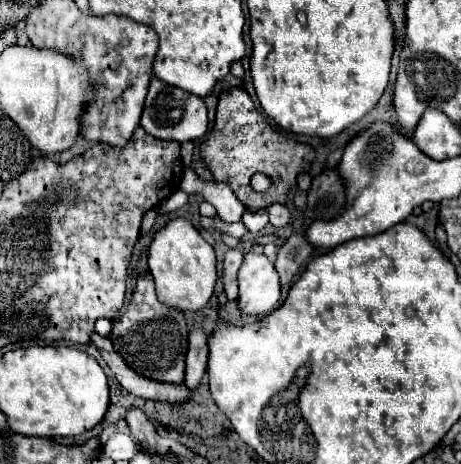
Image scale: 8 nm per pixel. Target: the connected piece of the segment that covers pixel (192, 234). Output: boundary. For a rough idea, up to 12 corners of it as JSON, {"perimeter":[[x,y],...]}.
{"perimeter":[[186,218],[158,230],[148,266],[162,304],[196,312],[218,280]]}

